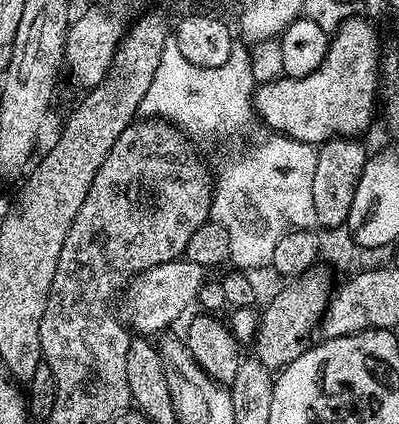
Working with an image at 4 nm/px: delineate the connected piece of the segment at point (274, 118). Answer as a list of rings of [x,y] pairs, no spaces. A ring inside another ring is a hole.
[[[345,20],[341,24],[341,29],[336,33],[332,33],[329,41],[329,49],[323,58],[321,65],[311,74],[306,76],[282,76],[279,80],[268,80],[266,84],[257,84],[256,91],[253,94],[253,107],[256,109],[256,115],[262,120],[265,119],[266,129],[272,130],[274,133],[290,136],[292,140],[298,140],[304,144],[312,144],[320,146],[326,140],[334,138],[357,138],[360,132],[365,132],[369,128],[369,123],[373,120],[373,111],[379,108],[379,65],[383,55],[383,47],[381,48],[381,40],[377,37],[377,32],[365,20]]]

